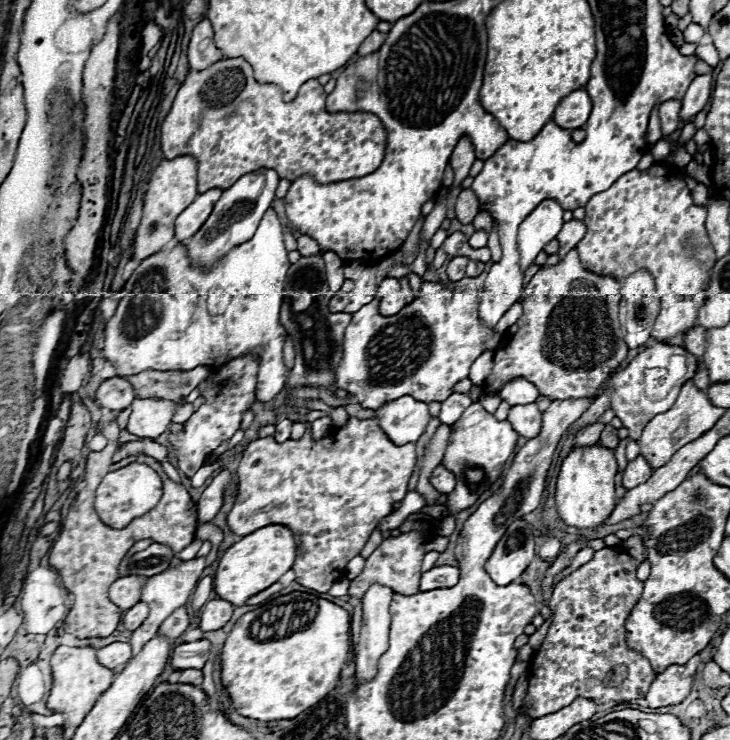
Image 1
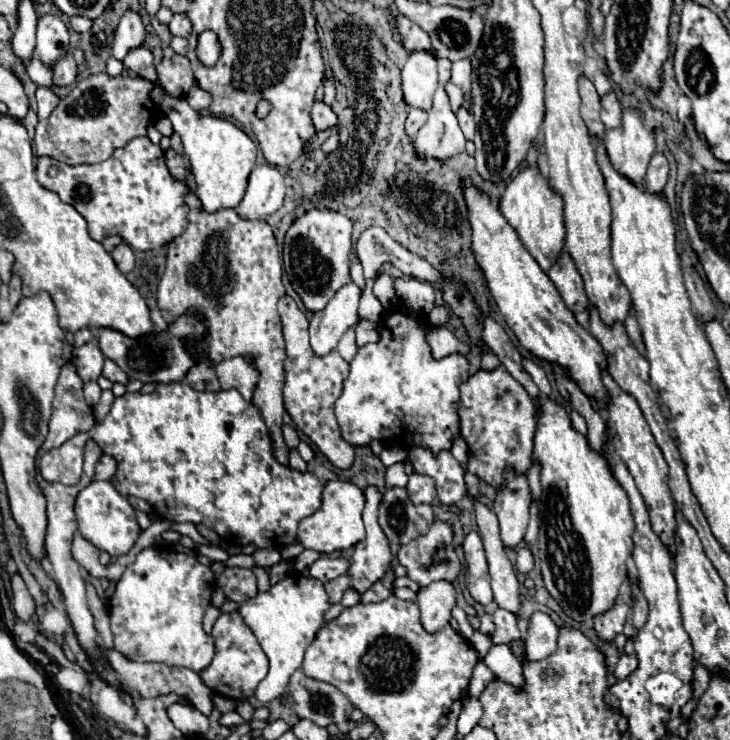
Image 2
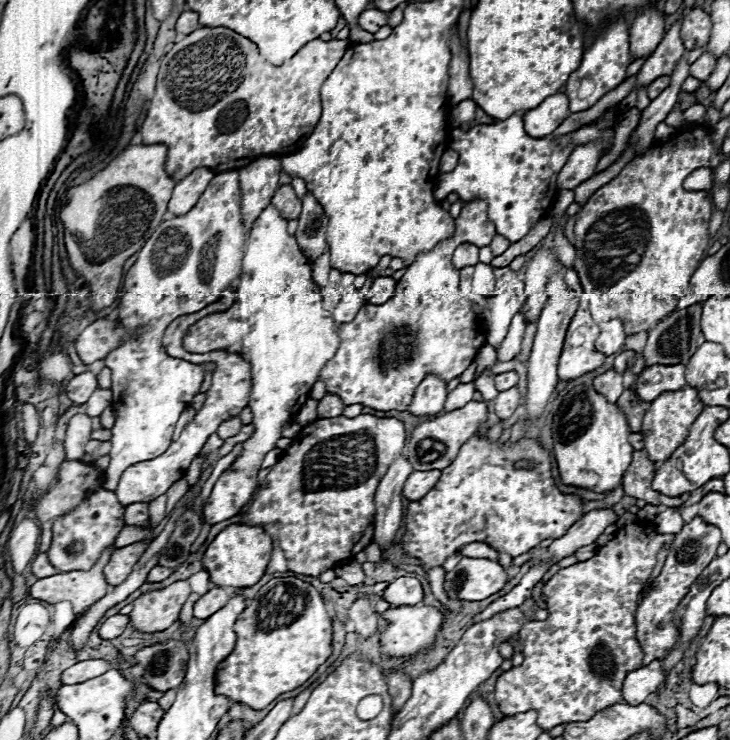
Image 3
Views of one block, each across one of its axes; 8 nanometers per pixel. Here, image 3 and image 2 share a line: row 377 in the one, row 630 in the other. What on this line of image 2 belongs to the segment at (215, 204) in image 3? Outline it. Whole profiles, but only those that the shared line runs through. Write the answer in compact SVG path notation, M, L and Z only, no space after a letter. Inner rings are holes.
M168 548L142 550L136 560L126 566L122 578L116 584L114 596L108 600L114 648L134 662L162 662L168 666L186 666L200 674L210 666L214 658L214 638L202 630L202 616L210 606L212 588L214 572L198 558Z

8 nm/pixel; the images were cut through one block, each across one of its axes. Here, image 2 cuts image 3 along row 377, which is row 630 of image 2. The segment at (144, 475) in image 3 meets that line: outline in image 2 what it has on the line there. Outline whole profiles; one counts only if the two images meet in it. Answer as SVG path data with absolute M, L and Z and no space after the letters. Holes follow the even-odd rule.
M238 611L221 615L214 624L212 636L216 642L216 656L214 656L212 664L200 674L204 684L208 684L208 688L212 688L212 692L216 692L220 696L228 696L232 700L250 698L254 694L256 686L268 674L268 656L260 648L256 636L244 624Z

